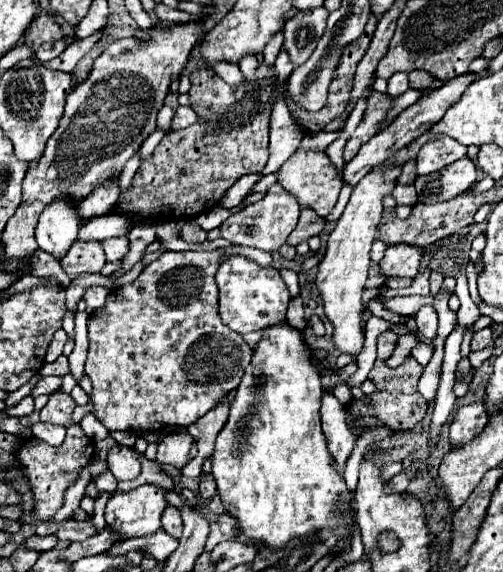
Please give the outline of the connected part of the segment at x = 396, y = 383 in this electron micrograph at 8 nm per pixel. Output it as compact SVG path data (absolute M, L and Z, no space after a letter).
M379 355L383 359L377 359L371 373L369 373L369 379L377 383L379 391L375 395L371 395L373 399L373 407L365 407L363 403L357 403L353 401L349 407L347 407L347 421L353 417L353 415L375 415L379 417L391 431L401 431L401 429L411 429L413 425L417 425L425 413L427 413L427 401L421 397L418 391L418 381L423 372L423 367L415 361L415 357L405 357L405 361L391 369L387 367L387 357L385 355Z

